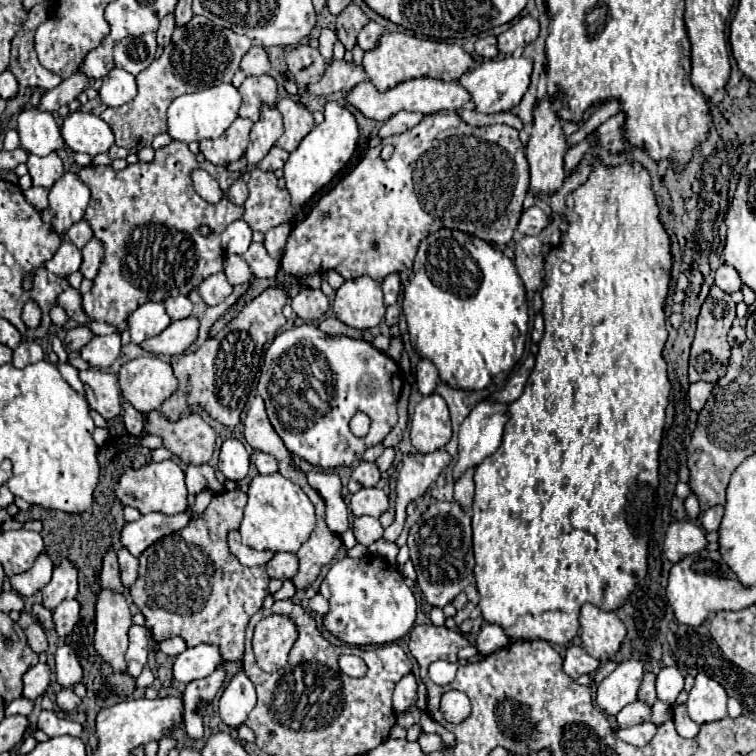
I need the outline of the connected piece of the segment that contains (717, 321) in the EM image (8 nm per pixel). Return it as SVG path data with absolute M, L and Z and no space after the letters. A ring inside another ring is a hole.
M713 286L705 304L701 306L701 314L697 318L697 330L695 330L695 340L691 346L691 358L689 358L689 382L709 382L717 384L717 380L725 374L725 368L729 364L729 354L731 346L727 342L727 334L731 330L731 324L735 320L735 302L727 292L721 288Z

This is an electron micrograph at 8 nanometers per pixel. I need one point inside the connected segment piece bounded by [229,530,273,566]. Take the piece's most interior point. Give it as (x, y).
(247, 556)

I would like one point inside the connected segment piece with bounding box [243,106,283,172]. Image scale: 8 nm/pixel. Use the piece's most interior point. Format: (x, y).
(263, 135)

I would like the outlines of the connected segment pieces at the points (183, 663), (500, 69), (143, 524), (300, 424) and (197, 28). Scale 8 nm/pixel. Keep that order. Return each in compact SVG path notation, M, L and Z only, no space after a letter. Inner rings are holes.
M199 644L197 648L187 648L185 652L181 652L175 658L173 678L177 682L183 682L183 684L197 680L197 678L205 678L221 662L223 660L221 660L221 654L217 652L217 648L213 648L209 644Z
M505 56L499 60L489 60L483 62L481 66L477 66L475 70L469 70L467 74L463 74L459 78L459 84L469 88L471 98L475 102L475 108L483 114L495 114L495 112L503 112L503 110L511 110L513 106L517 106L523 98L523 94L529 88L531 82L531 72L533 72L533 60L525 58L525 56Z
M191 510L177 516L165 516L165 514L145 514L137 522L127 522L121 530L121 544L133 554L139 556L147 546L157 542L159 538L177 532L185 528L191 520Z
M301 324L275 336L267 348L257 392L265 400L269 422L287 450L327 470L353 466L367 448L385 438L397 424L401 386L399 364L369 342L327 336L313 324ZM357 412L371 418L371 428L365 438L353 436L349 428Z
M193 16L189 24L175 28L173 40L163 50L163 54L149 68L137 74L137 96L131 102L119 108L107 108L101 114L101 118L113 128L115 144L123 148L151 146L157 134L167 132L167 106L181 94L199 92L221 82L231 82L241 58L251 48L251 44L253 42L247 36L235 34L229 28L217 28L203 16Z

